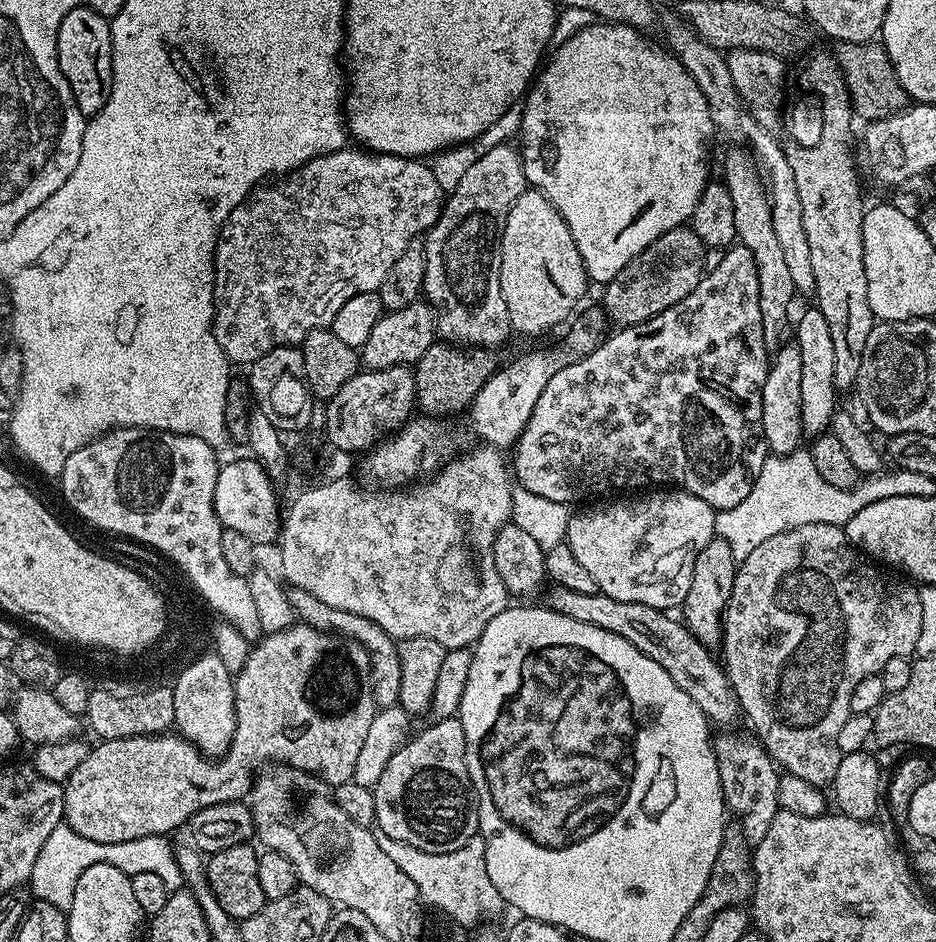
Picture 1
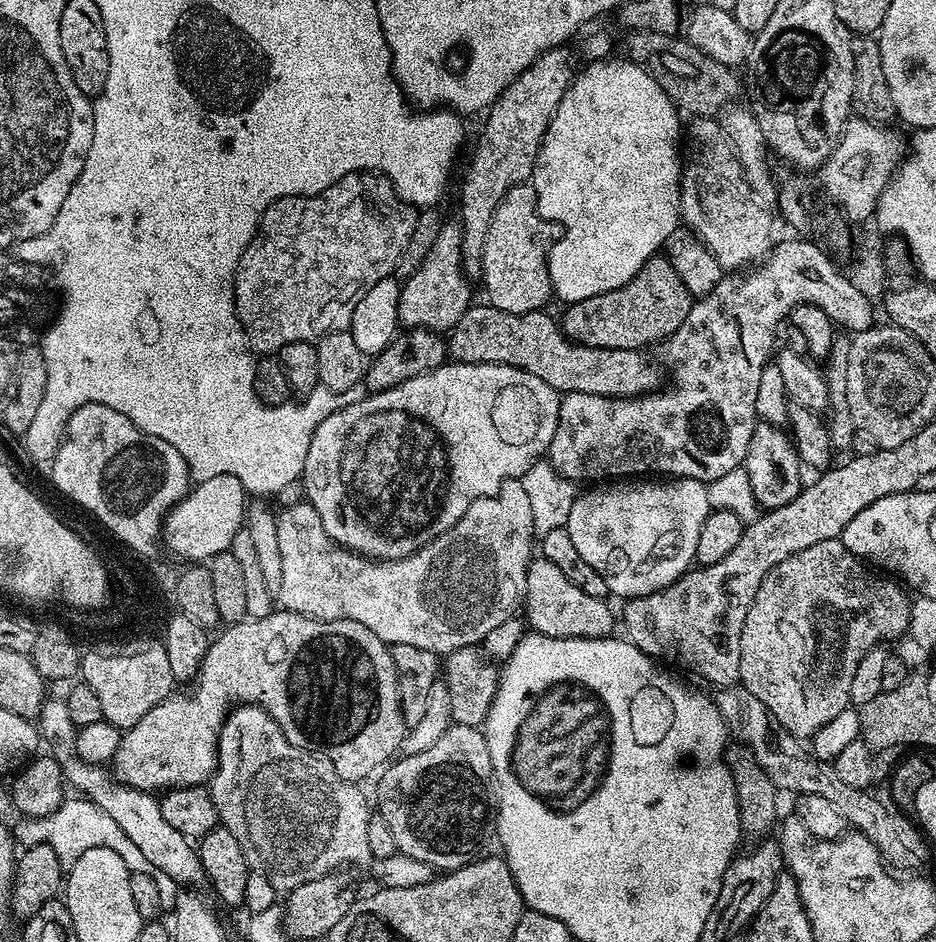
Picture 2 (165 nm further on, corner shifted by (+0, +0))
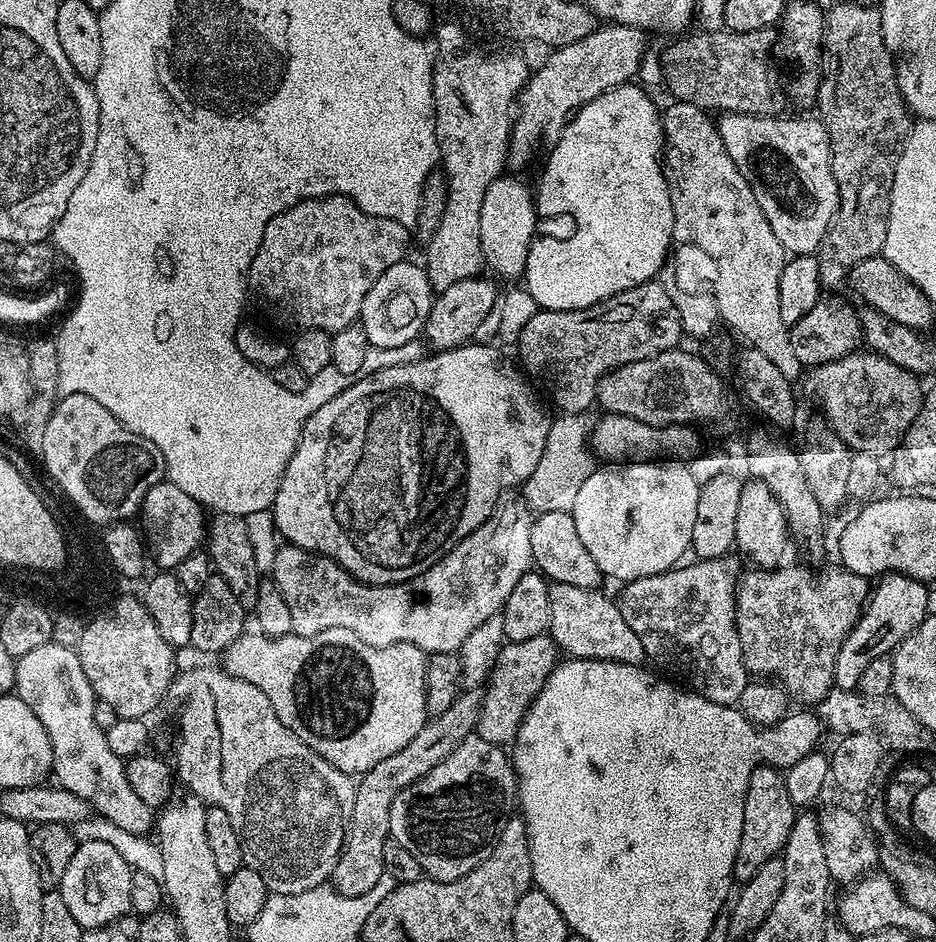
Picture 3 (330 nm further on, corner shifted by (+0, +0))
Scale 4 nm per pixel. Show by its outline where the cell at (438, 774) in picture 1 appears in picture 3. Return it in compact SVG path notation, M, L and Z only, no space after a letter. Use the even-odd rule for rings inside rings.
M473 734L466 737L450 754L446 754L446 758L442 758L442 762L434 766L434 770L396 795L390 805L388 831L391 839L406 846L406 850L410 850L414 858L418 858L421 873L425 877L433 880L457 880L470 874L474 866L481 864L492 853L492 846L517 800L516 770L509 753L501 745L491 744L486 742L486 738Z

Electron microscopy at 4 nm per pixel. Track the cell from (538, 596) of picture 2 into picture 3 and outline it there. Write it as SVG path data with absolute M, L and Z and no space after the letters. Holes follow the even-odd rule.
M549 583L550 622L548 632L561 653L577 660L613 660L623 664L643 665L646 657L638 634L626 626L620 605L615 599L603 596L595 588L579 588L565 584Z

